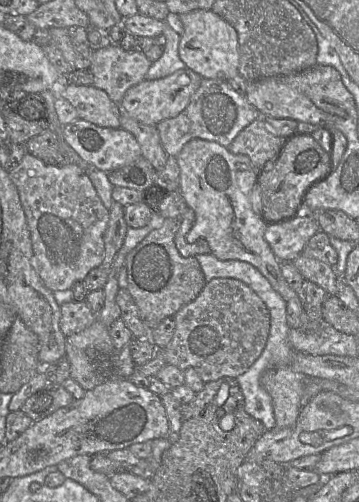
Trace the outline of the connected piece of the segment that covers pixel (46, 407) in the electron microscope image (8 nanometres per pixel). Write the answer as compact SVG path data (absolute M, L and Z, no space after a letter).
M47 383L45 387L31 395L20 410L33 421L38 421L71 404L73 400L72 394L62 385Z

